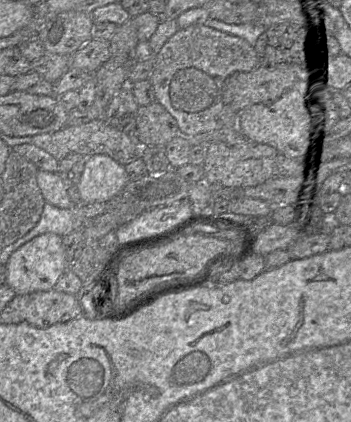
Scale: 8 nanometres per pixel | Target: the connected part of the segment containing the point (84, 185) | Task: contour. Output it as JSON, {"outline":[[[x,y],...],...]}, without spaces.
{"outline":[[[108,155],[86,157],[77,184],[82,203],[107,202],[120,194],[129,182],[125,166]]]}

